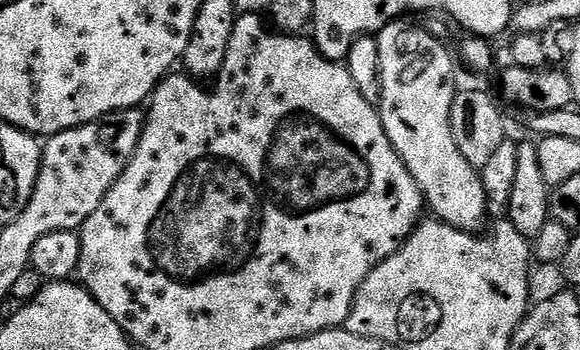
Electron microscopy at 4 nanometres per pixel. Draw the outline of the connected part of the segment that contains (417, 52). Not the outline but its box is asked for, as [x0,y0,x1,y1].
[376,21,488,233]

